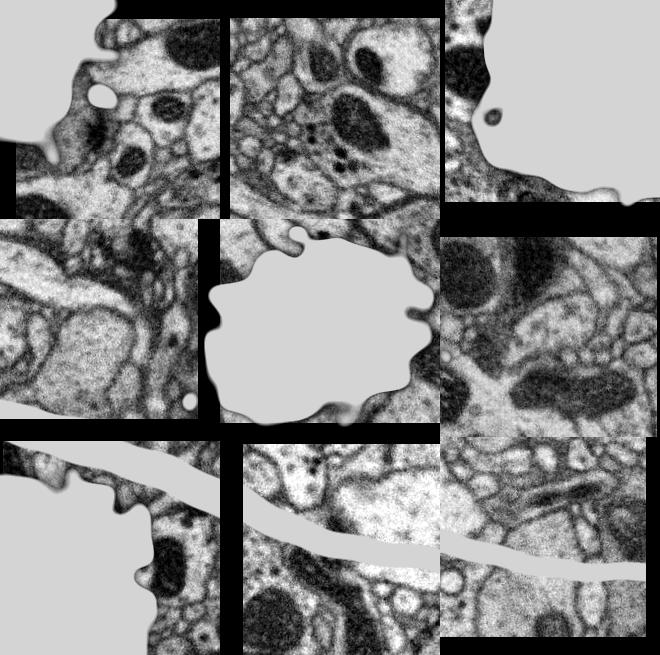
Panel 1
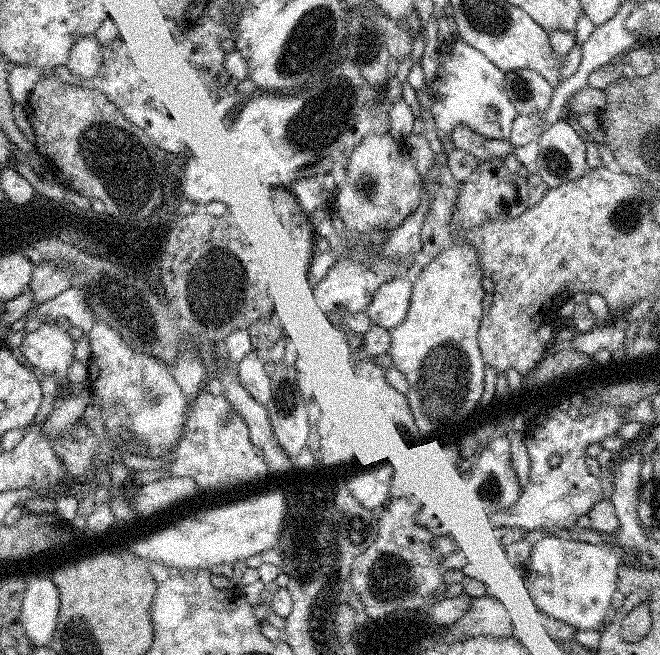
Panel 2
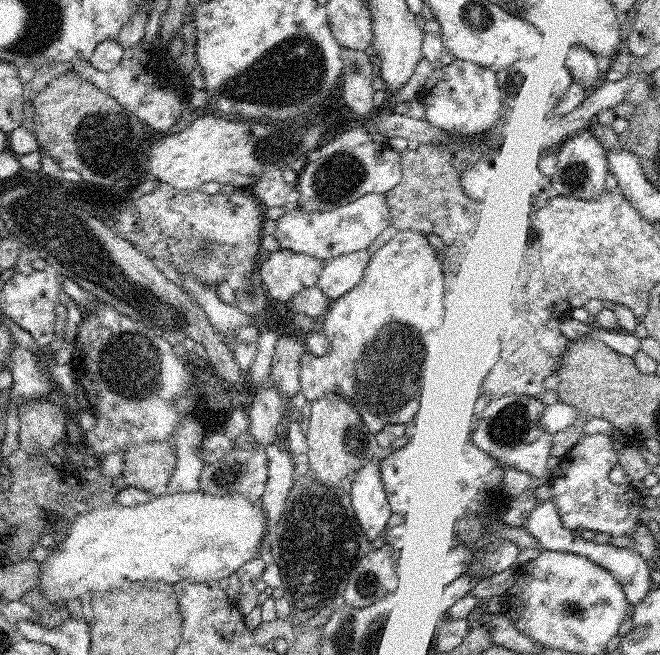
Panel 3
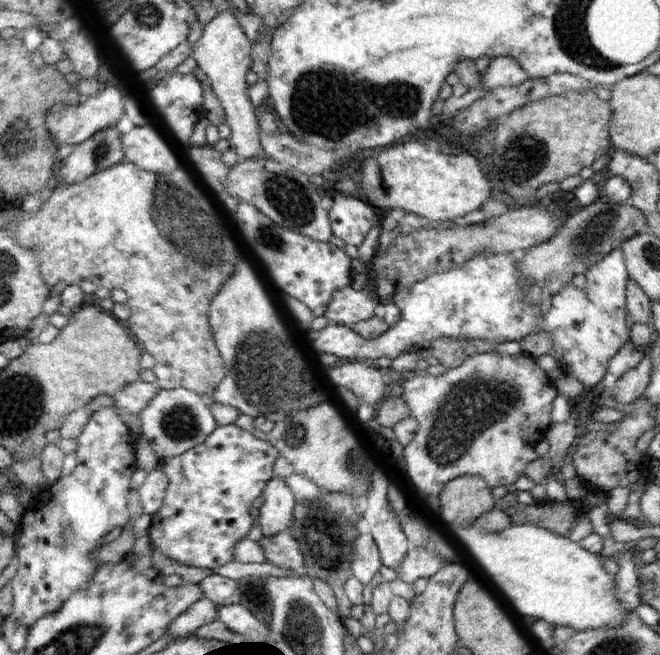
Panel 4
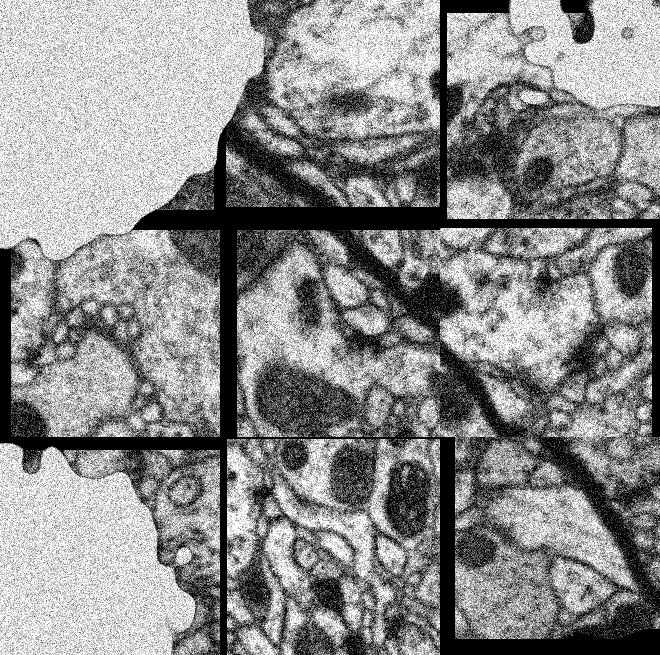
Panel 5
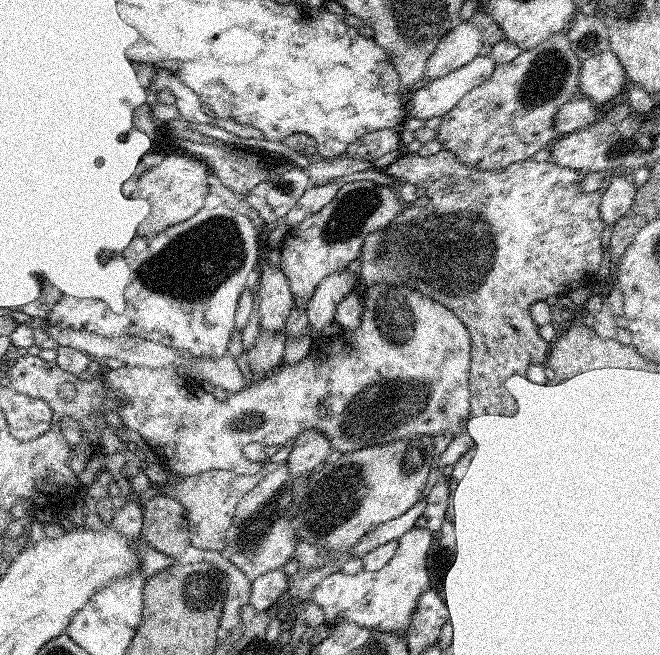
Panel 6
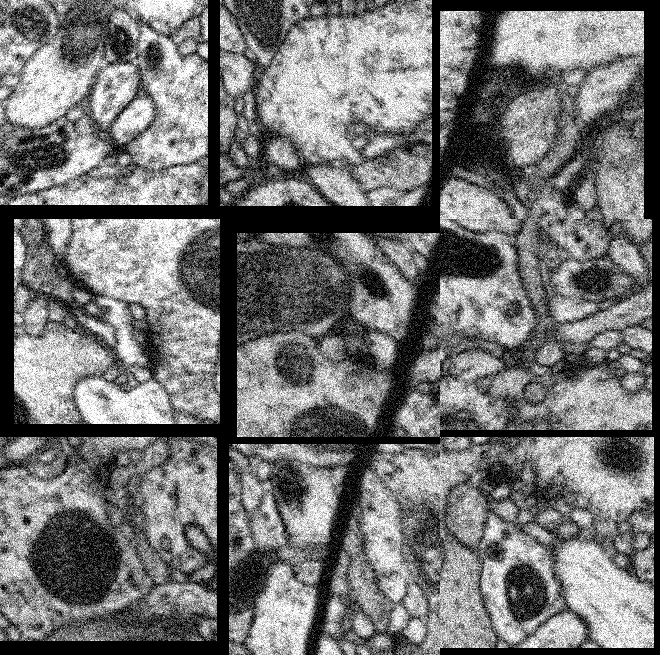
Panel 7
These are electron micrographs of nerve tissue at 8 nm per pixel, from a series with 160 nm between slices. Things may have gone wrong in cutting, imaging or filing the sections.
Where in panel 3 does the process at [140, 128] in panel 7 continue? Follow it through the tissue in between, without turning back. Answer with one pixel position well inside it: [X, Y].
[653, 207]

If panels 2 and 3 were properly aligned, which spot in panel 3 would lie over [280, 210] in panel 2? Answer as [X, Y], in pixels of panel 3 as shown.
[242, 203]

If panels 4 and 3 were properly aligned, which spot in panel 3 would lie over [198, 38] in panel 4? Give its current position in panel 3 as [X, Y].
[432, 35]

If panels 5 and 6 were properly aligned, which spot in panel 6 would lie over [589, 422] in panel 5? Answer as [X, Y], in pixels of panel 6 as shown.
[37, 377]

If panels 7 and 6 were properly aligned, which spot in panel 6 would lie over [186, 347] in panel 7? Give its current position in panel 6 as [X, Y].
[494, 348]

